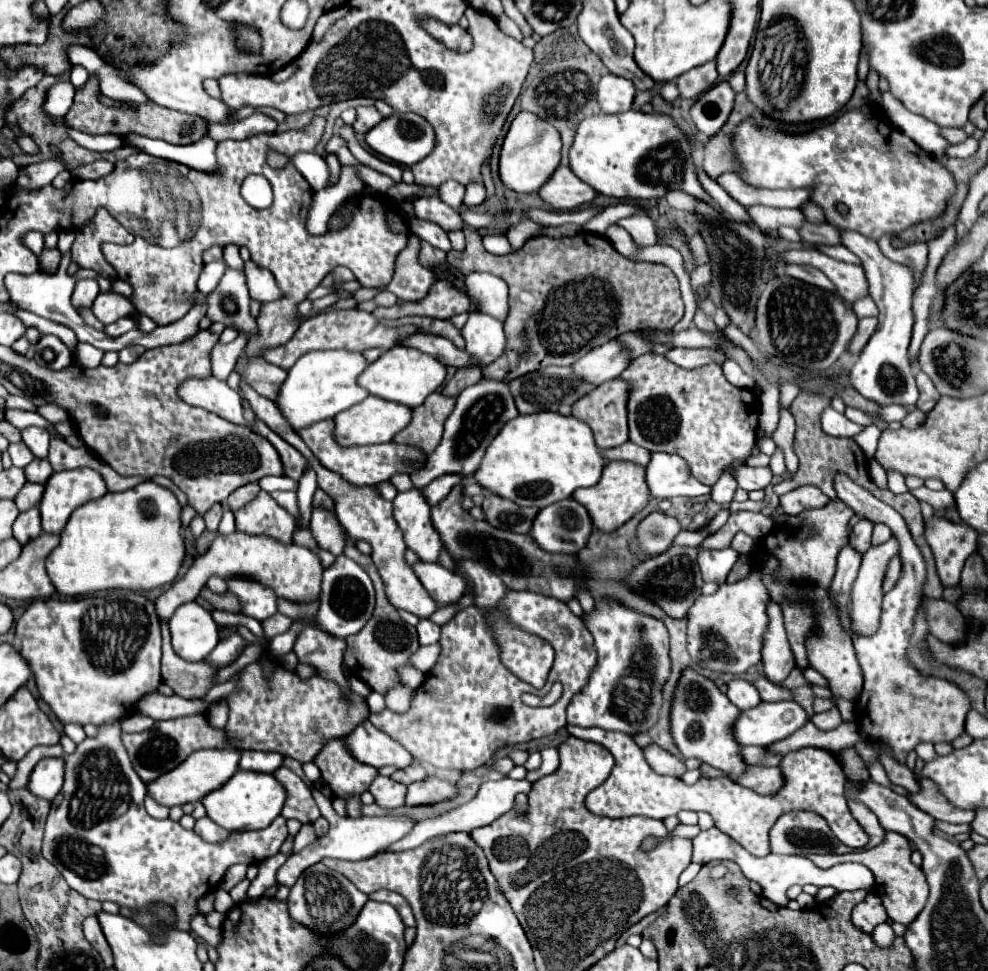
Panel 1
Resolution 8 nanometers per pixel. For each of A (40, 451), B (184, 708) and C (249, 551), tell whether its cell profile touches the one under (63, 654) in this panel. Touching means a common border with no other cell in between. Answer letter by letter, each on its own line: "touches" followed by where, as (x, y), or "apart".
A: apart
B: touches (142, 697)
C: touches (156, 611)

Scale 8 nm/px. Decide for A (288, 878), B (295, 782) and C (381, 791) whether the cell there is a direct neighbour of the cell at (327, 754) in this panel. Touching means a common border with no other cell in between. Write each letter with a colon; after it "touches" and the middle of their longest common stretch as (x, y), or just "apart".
A: touches (353, 817)
B: apart
C: touches (371, 782)

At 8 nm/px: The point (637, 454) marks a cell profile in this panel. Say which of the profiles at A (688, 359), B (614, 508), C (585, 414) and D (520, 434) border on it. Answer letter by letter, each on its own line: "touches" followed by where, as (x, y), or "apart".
A: apart
B: touches (627, 461)
C: touches (614, 446)
D: touches (601, 456)

